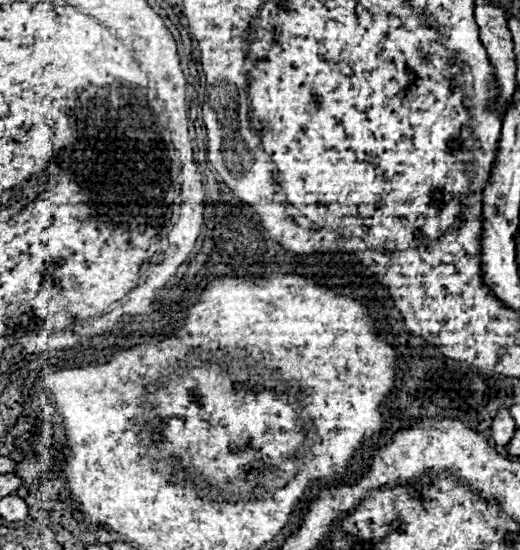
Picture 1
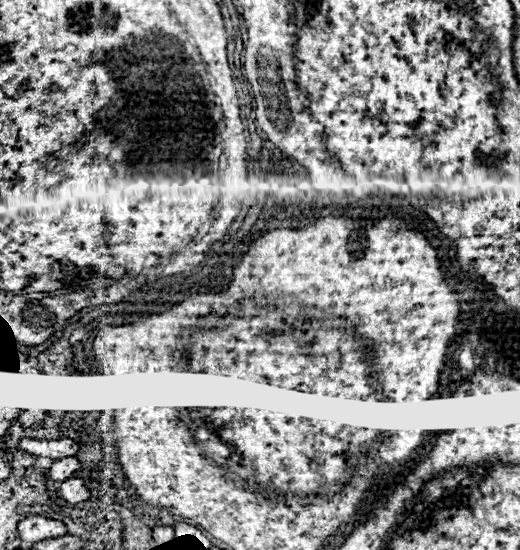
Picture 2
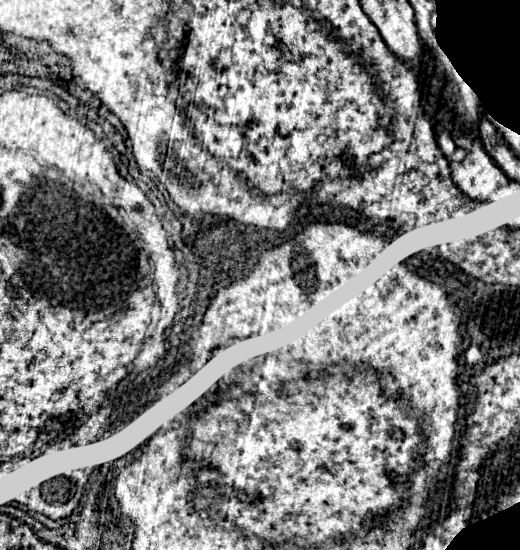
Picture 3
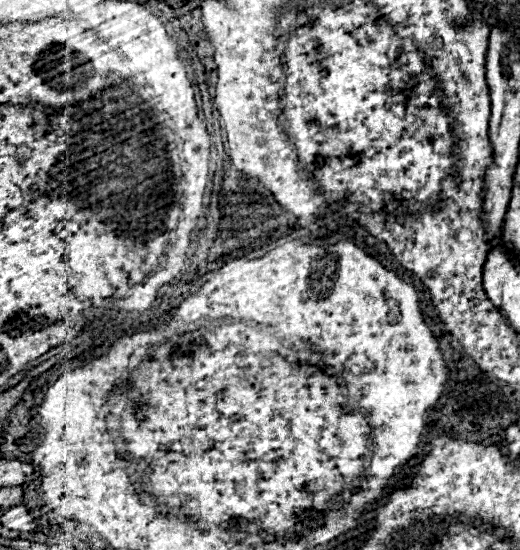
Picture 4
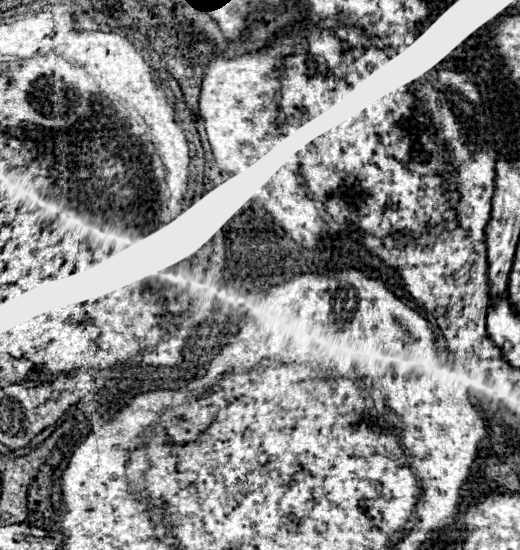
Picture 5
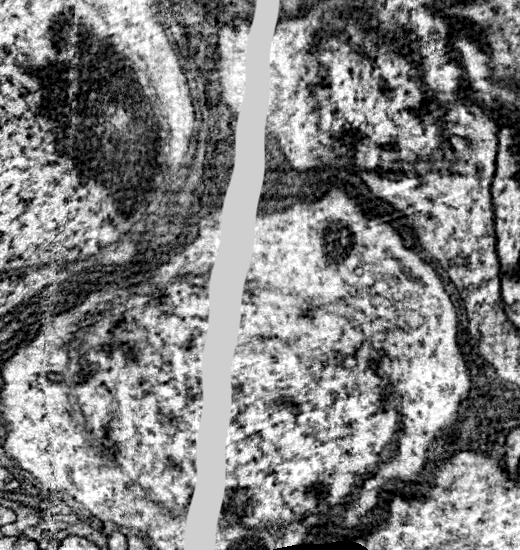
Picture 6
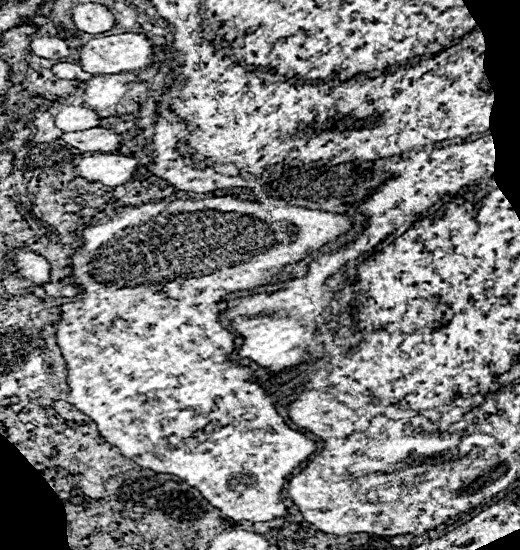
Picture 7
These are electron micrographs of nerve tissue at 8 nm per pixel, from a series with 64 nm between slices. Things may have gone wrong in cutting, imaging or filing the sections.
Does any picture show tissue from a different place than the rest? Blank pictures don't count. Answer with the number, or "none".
7

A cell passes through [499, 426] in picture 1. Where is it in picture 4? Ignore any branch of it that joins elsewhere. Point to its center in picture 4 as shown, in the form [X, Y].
[517, 441]

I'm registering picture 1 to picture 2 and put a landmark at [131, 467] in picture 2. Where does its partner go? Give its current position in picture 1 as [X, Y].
[69, 485]

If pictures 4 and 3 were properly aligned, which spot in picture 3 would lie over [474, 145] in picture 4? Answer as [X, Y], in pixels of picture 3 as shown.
[383, 76]

